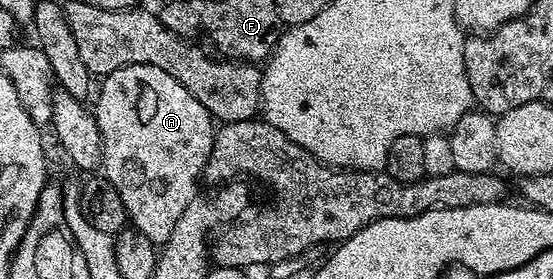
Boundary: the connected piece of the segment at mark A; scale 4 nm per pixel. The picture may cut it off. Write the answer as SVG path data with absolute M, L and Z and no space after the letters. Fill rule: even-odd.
M132 63L131 65L127 65L126 67L120 67L119 69L115 69L110 73L110 75L104 76L100 80L99 90L96 92L97 95L97 107L95 106L95 114L97 117L97 124L99 125L99 129L101 130L101 167L103 168L104 178L109 179L111 181L111 185L115 185L115 193L119 193L119 197L123 199L123 205L127 209L127 213L129 214L129 223L131 227L138 231L139 234L143 234L144 237L147 237L148 241L156 245L163 245L167 241L167 237L171 237L171 229L175 229L175 221L179 221L179 217L183 217L183 209L187 209L187 205L192 199L198 194L199 188L197 188L197 179L199 183L199 178L202 176L202 173L205 170L205 162L207 161L207 157L211 153L211 145L213 144L213 136L215 134L215 120L213 116L210 115L209 111L200 104L199 101L195 99L188 91L187 88L184 87L183 84L180 84L175 76L171 73L167 73L163 69L159 69L155 65L143 65L142 63Z

